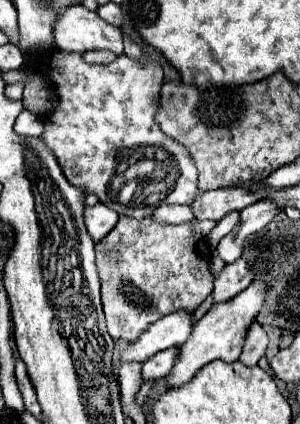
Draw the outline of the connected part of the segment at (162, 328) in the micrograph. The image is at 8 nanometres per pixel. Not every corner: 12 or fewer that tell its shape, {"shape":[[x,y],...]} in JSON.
{"shape":[[191,312],[153,322],[119,352],[119,362],[145,362],[179,348],[191,334]]}

